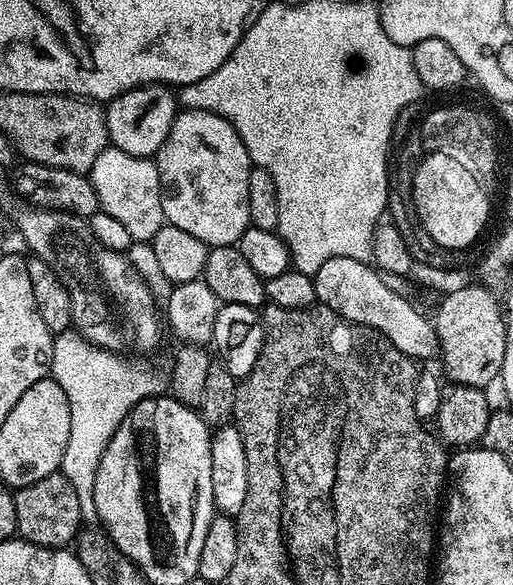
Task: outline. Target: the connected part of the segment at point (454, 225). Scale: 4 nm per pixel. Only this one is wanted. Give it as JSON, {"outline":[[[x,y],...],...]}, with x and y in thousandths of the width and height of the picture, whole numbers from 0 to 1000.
{"outline":[[[834,260],[823,268],[805,304],[805,345],[821,386],[852,414],[881,427],[910,424],[942,397],[957,369],[957,342],[949,337],[943,309],[899,284],[891,270],[858,260]]]}

